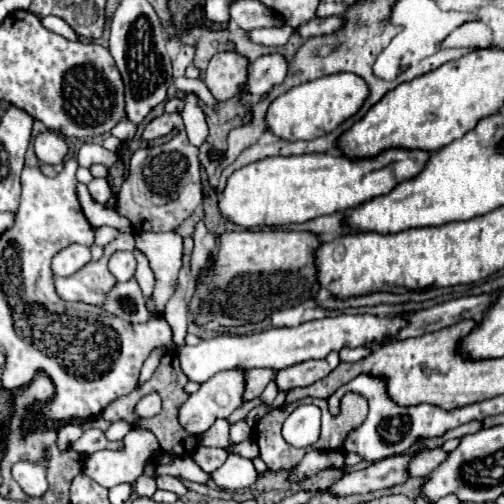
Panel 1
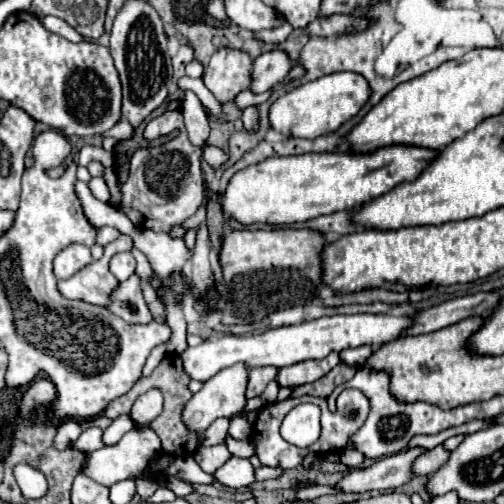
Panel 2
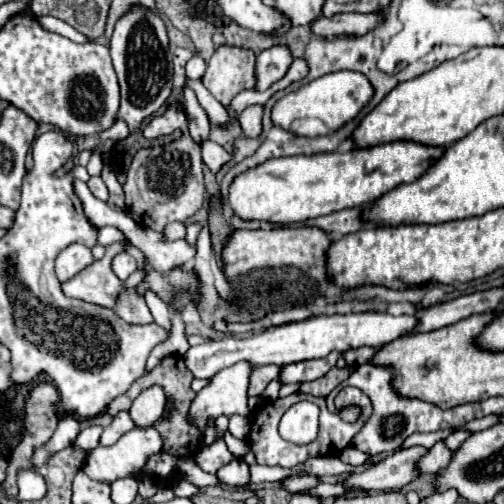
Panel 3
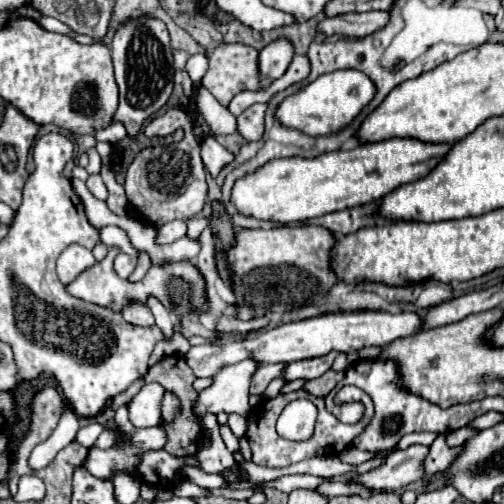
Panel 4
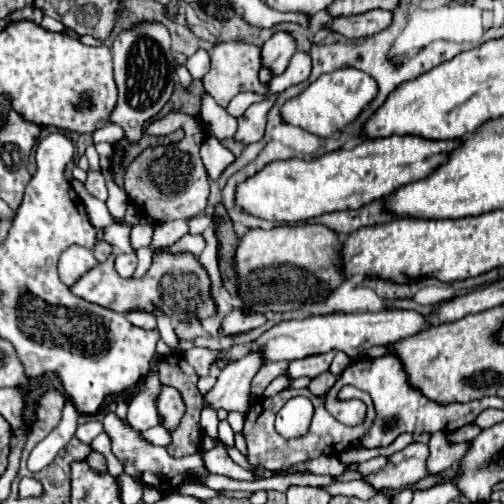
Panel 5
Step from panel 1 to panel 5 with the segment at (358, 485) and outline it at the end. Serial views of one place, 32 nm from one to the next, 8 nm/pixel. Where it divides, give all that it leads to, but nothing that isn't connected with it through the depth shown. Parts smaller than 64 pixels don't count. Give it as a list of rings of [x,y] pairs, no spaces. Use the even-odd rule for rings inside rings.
[[[410,444],[404,450],[396,452],[388,458],[388,464],[378,474],[366,476],[366,480],[376,490],[400,490],[408,484],[418,482],[428,474],[426,460],[430,456],[430,450],[426,444]]]

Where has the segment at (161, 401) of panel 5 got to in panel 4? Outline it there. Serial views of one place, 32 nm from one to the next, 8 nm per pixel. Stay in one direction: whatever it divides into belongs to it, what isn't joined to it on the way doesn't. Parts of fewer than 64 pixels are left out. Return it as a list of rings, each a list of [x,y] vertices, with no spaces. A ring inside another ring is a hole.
[[[164,392],[164,398],[162,398],[162,422],[172,424],[172,420],[176,418],[176,412],[180,412],[180,400],[176,400],[176,396],[172,396],[172,392]]]

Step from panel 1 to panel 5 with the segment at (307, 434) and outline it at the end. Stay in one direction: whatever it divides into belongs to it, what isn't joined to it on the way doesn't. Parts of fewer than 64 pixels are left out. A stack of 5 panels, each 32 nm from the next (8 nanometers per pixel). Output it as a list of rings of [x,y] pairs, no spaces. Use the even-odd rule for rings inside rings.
[[[294,396],[276,414],[276,432],[284,438],[302,436],[312,418],[312,402],[306,396]]]

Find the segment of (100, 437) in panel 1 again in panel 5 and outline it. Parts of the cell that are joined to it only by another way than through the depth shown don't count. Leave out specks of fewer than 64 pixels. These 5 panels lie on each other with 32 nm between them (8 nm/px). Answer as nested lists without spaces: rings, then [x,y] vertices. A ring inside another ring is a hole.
[[[88,420],[88,422],[84,422],[84,424],[78,424],[76,436],[78,436],[82,442],[90,444],[100,432],[102,432],[102,422],[100,422],[100,420]]]

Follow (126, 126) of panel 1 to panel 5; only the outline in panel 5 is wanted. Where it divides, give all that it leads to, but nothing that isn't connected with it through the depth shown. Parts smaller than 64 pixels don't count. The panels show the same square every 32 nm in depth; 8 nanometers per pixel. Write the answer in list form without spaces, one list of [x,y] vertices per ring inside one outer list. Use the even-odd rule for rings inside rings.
[[[106,124],[104,128],[98,128],[94,134],[94,144],[98,142],[110,142],[110,144],[116,144],[118,140],[122,140],[122,128],[116,126],[116,124]]]

